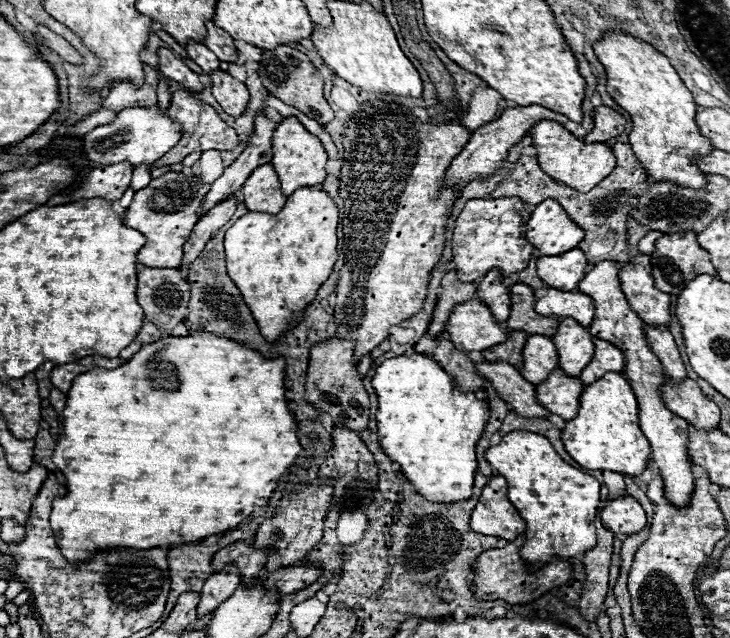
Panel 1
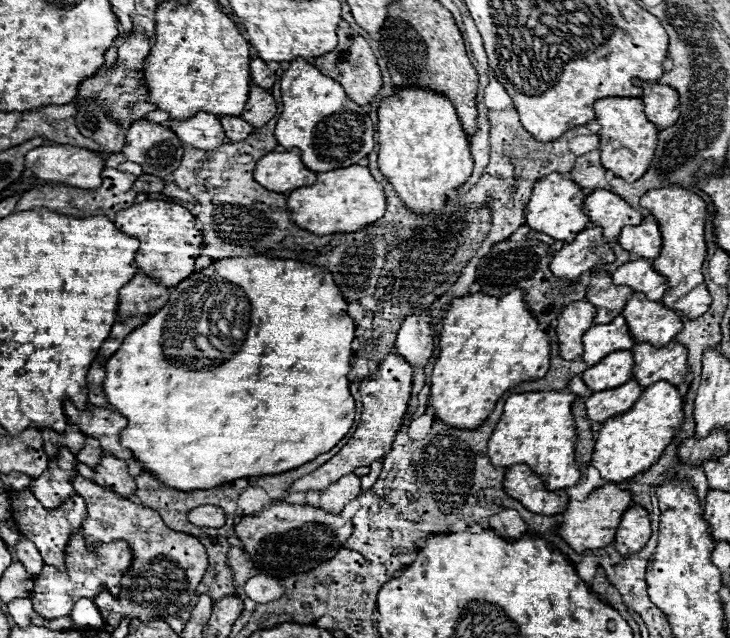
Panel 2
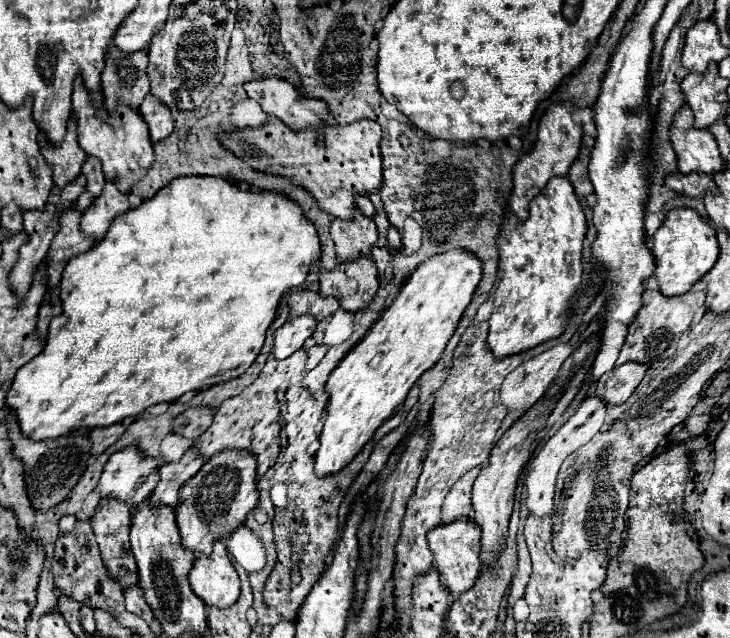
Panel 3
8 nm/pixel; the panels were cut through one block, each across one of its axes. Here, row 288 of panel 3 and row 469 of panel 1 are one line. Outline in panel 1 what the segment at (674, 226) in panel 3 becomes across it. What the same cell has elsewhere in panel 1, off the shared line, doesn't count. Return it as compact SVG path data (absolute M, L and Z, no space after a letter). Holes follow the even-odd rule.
M600 262L578 282L576 288L578 292L590 296L596 306L592 324L588 328L590 334L594 338L604 338L606 342L612 342L624 354L624 370L620 374L628 380L638 400L638 416L640 416L638 424L652 446L652 460L656 468L660 470L660 476L664 478L666 498L682 508L688 504L690 492L694 488L694 478L692 478L692 470L688 462L688 446L686 446L688 444L688 422L676 416L674 412L670 412L660 400L658 388L662 382L668 380L668 376L660 360L646 346L646 338L642 332L644 322L636 316L636 312L632 312L626 296L620 290L620 282L618 282L620 266L622 264L616 264L616 262Z

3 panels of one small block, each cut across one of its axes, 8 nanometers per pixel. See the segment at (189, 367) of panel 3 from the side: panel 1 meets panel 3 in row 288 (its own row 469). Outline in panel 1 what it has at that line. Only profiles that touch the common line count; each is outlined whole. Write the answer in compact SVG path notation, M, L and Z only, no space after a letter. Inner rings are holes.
M198 332L192 336L166 336L154 344L144 346L140 352L136 352L124 366L106 370L106 368L92 368L86 374L80 374L72 388L68 390L68 400L62 410L62 438L58 438L56 450L54 450L54 464L62 470L66 476L66 494L58 500L54 500L50 524L56 536L56 544L62 552L62 556L74 564L86 564L96 552L100 550L150 550L150 548L162 548L162 546L180 546L196 540L204 540L208 536L226 532L244 518L248 518L256 508L266 506L272 492L278 486L278 480L282 474L290 472L294 460L302 452L302 446L298 444L296 436L296 420L294 414L288 410L288 402L284 400L284 358L278 360L266 360L258 352L236 344L232 340Z

